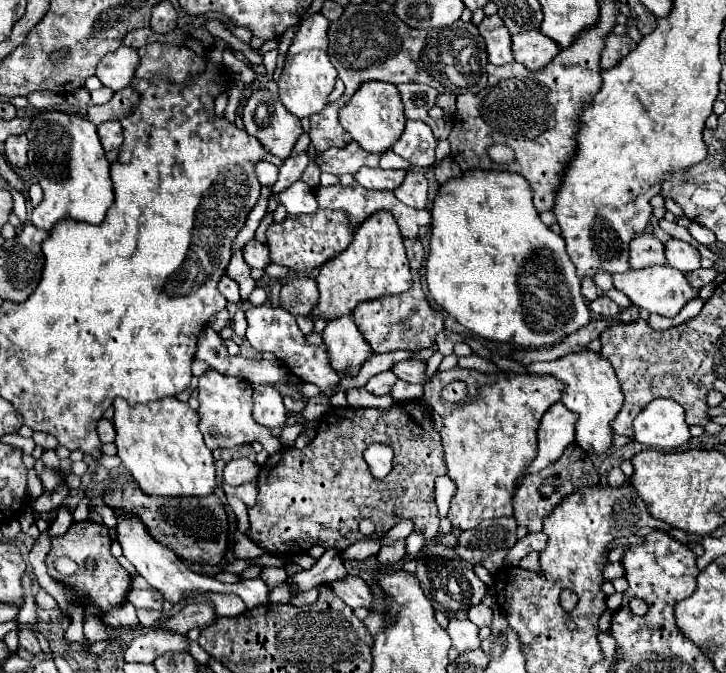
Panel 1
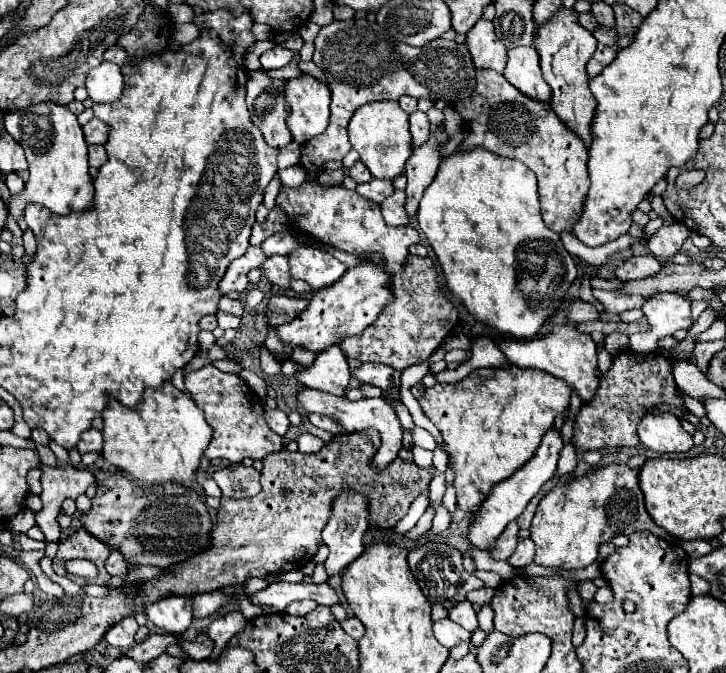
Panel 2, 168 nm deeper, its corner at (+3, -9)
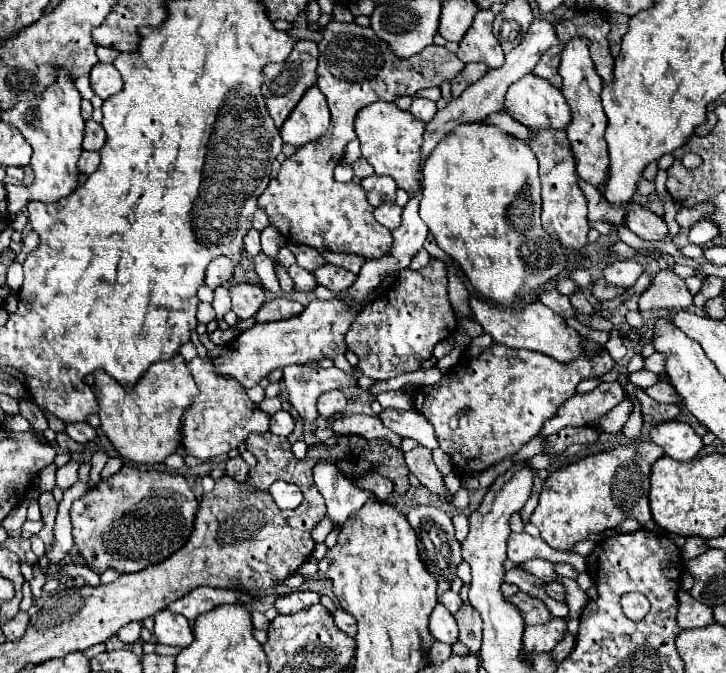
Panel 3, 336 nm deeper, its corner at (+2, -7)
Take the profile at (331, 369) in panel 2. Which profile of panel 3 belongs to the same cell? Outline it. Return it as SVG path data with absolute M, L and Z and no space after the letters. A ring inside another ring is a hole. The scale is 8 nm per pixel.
M340 390L324 392L324 394L318 398L318 412L320 412L324 418L342 412L344 406L346 406L346 396L344 396Z

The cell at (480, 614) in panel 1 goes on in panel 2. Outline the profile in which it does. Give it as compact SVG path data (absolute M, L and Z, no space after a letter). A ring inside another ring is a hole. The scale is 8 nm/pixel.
M467 600L457 602L457 604L449 610L449 618L451 618L453 622L457 622L459 626L463 626L465 630L469 630L469 632L475 632L475 628L477 628L477 614L473 612L471 602L467 602Z

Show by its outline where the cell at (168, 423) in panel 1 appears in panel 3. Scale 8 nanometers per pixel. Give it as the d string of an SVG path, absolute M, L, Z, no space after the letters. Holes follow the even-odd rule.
M180 354L172 360L152 364L130 392L106 372L96 372L88 376L86 382L92 386L100 406L98 416L104 424L100 428L122 458L132 464L156 466L178 450L182 444L182 412L186 412L186 404L198 396L198 388Z

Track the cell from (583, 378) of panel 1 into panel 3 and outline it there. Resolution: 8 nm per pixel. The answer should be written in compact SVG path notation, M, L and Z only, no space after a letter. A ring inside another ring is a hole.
M470 296L470 308L474 312L474 320L484 328L486 334L492 336L496 344L504 344L508 348L524 348L524 350L534 350L540 354L546 354L562 364L572 362L574 358L584 354L584 338L566 324L562 316L552 312L540 302L526 304L524 308L498 308L490 306L474 296Z

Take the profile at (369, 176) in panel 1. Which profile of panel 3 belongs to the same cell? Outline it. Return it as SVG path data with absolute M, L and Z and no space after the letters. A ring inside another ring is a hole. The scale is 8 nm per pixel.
M368 176L362 182L362 188L372 206L380 206L382 202L396 200L396 182L390 176Z

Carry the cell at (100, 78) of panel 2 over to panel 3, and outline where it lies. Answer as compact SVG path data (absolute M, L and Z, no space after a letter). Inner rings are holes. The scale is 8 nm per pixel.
M98 62L92 72L90 72L90 86L94 90L96 96L100 96L102 100L110 98L112 94L122 90L122 78L120 72L106 62Z

